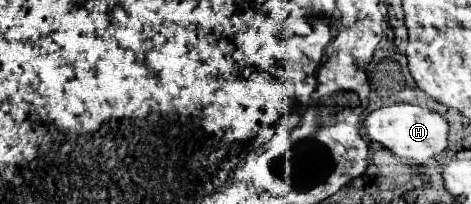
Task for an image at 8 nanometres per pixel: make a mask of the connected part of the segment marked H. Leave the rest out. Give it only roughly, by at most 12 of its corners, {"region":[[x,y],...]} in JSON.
{"region":[[402,103],[366,117],[372,141],[418,163],[448,147],[450,123]]}

